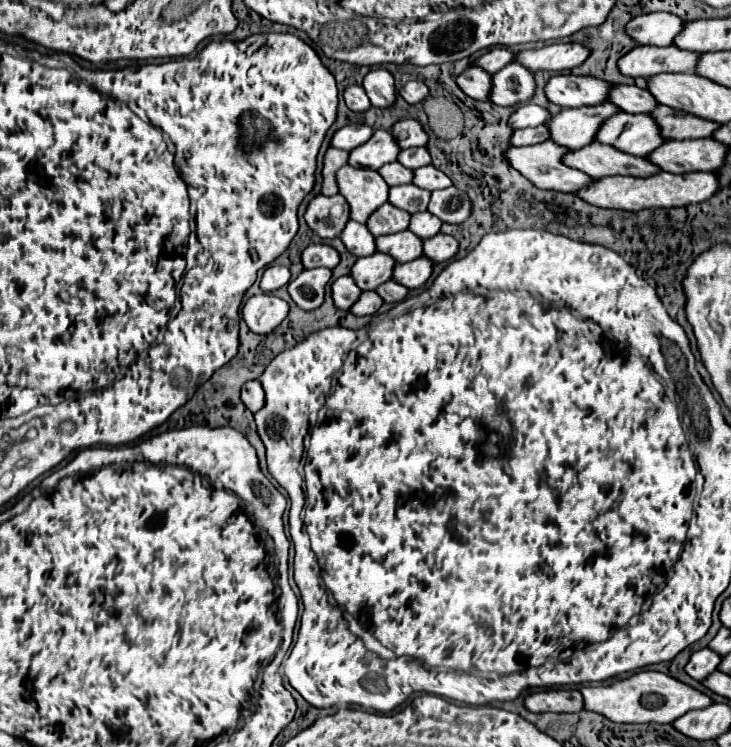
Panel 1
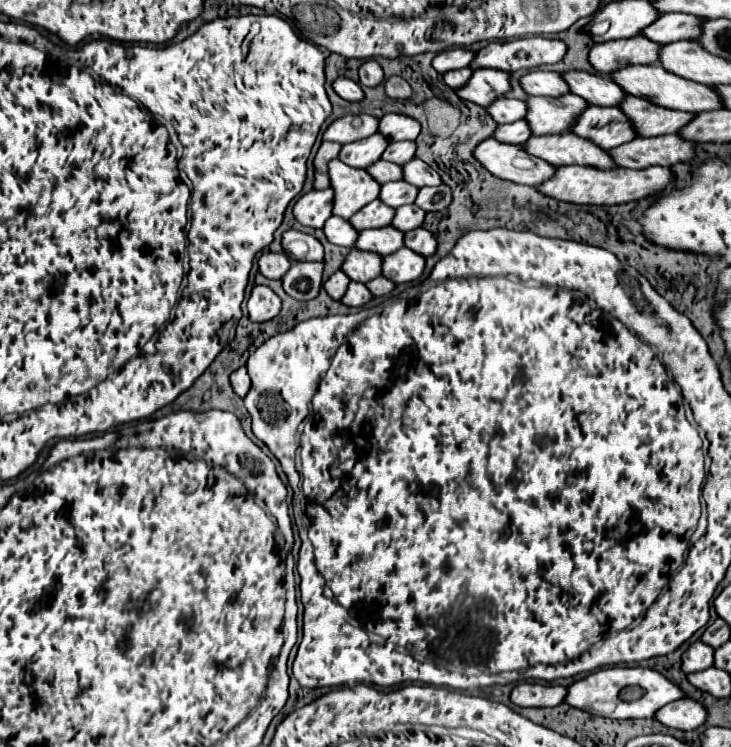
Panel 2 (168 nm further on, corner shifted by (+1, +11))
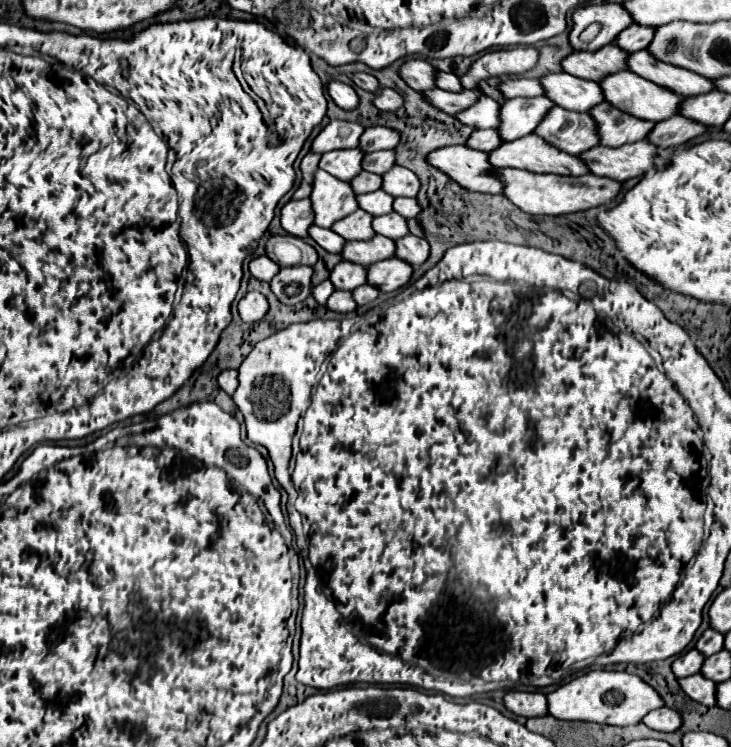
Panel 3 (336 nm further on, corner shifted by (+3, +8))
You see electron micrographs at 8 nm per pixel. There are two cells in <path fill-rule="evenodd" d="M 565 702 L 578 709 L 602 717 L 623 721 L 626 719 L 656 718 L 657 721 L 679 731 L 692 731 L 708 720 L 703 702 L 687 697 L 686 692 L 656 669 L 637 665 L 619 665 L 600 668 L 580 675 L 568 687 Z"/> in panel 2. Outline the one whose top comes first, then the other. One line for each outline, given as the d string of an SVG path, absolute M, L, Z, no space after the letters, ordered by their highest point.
M619 665L607 666L607 668L600 668L590 674L580 675L575 682L568 687L565 702L578 709L591 713L591 715L599 715L602 717L623 721L626 719L642 719L655 718L655 714L659 709L662 709L667 703L678 701L683 697L687 697L686 692L671 679L667 679L665 675L656 669L649 667L640 667L637 665Z
M683 697L667 703L656 712L655 718L660 723L679 731L692 731L704 725L708 720L708 710L703 702Z

